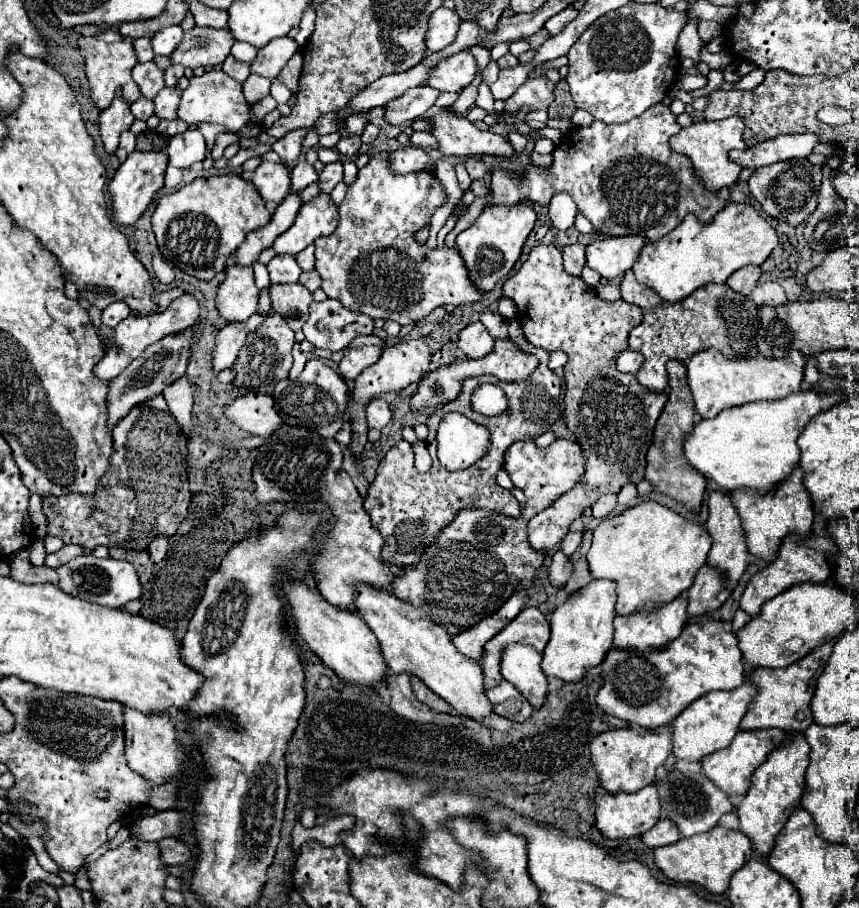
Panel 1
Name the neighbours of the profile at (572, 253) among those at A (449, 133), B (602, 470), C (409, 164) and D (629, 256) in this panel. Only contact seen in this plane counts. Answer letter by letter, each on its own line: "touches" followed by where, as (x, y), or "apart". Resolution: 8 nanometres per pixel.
A: apart
B: touches (564, 266)
C: apart
D: touches (585, 255)

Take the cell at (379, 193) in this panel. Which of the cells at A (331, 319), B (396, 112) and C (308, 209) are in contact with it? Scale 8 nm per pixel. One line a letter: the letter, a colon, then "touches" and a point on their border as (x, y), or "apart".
A: touches (350, 309)
B: apart
C: touches (333, 231)

